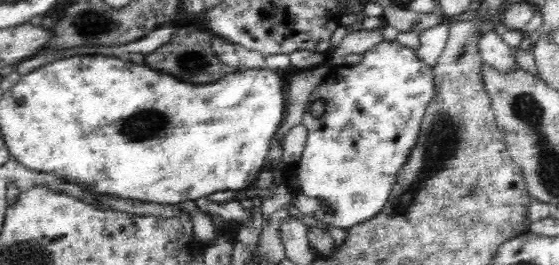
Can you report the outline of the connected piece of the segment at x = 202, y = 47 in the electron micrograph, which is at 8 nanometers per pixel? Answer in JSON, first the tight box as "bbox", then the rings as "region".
{"bbox":[145,25,235,81],"region":[[[197,25],[175,26],[169,42],[155,49],[153,53],[145,55],[145,61],[147,61],[147,65],[155,65],[155,69],[163,69],[163,73],[171,73],[171,77],[181,78],[183,81],[219,81],[219,78],[225,77],[229,73],[235,73],[235,68],[227,67],[219,60],[212,47],[213,38],[211,33],[201,31]]]}

